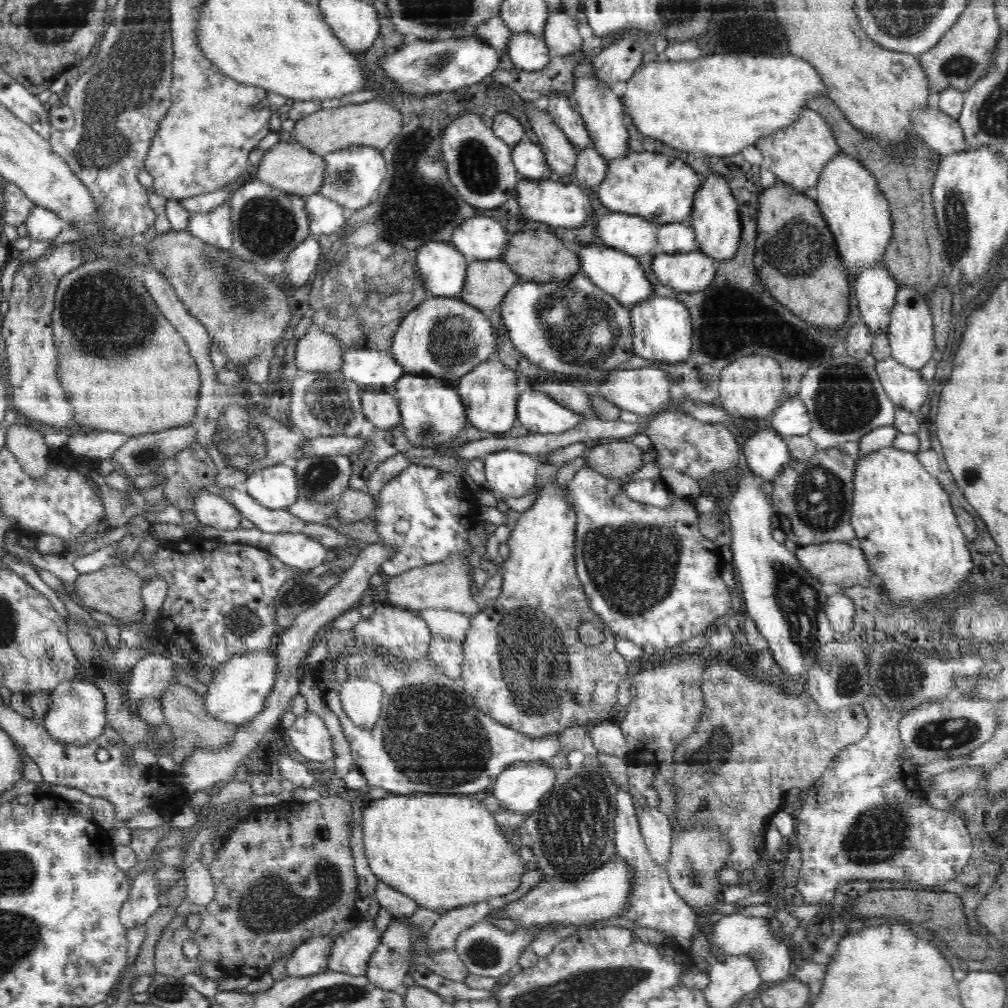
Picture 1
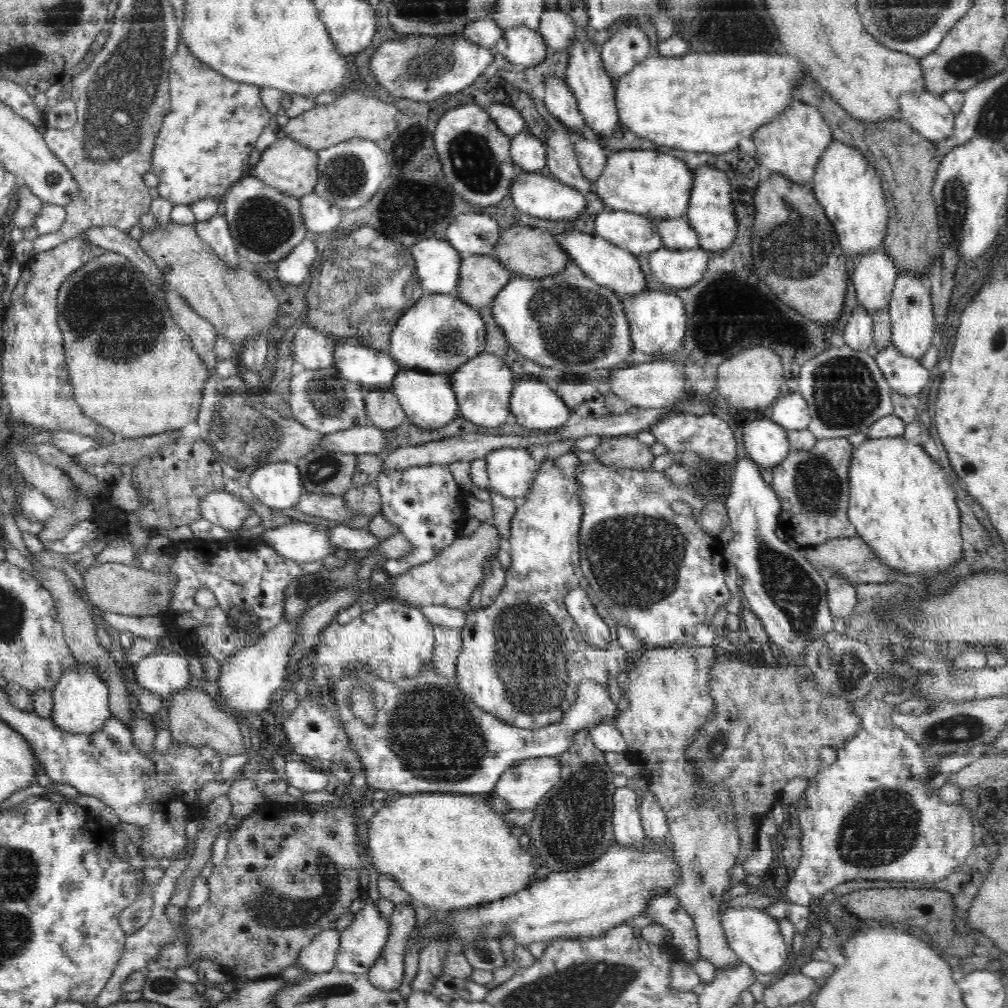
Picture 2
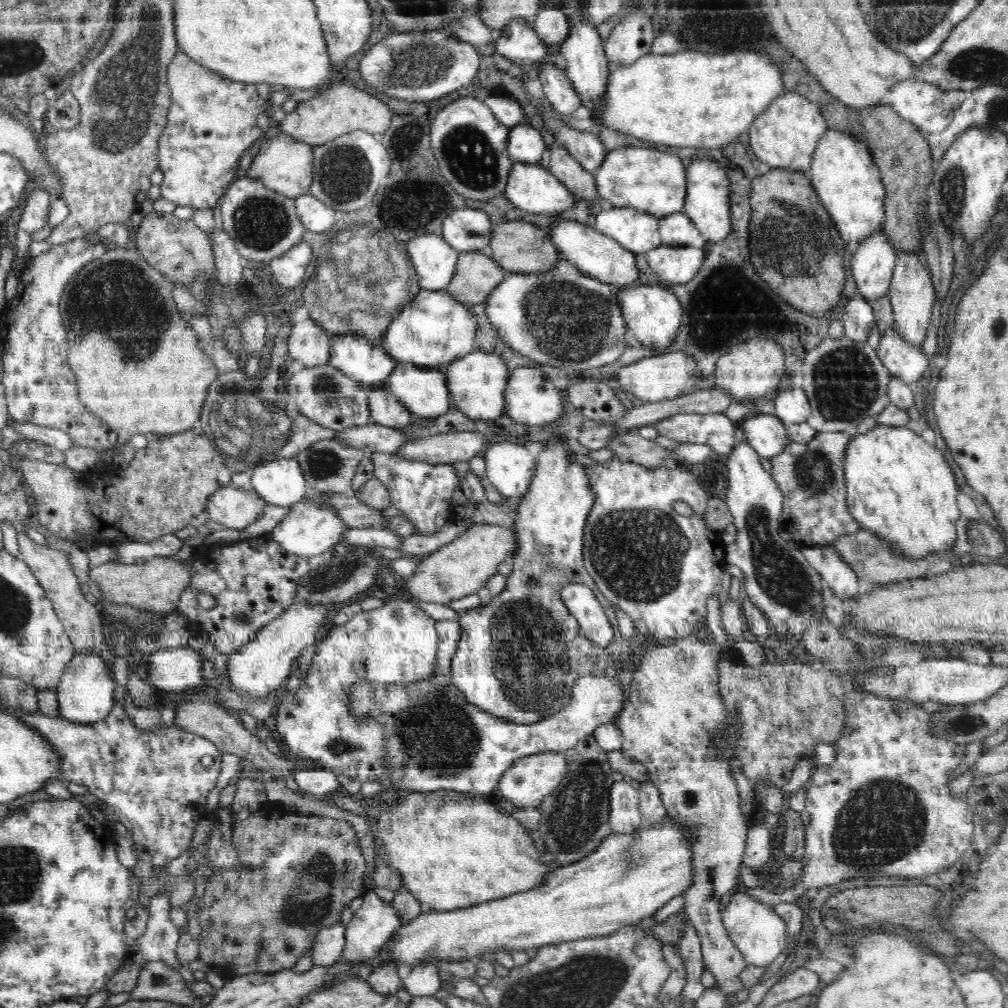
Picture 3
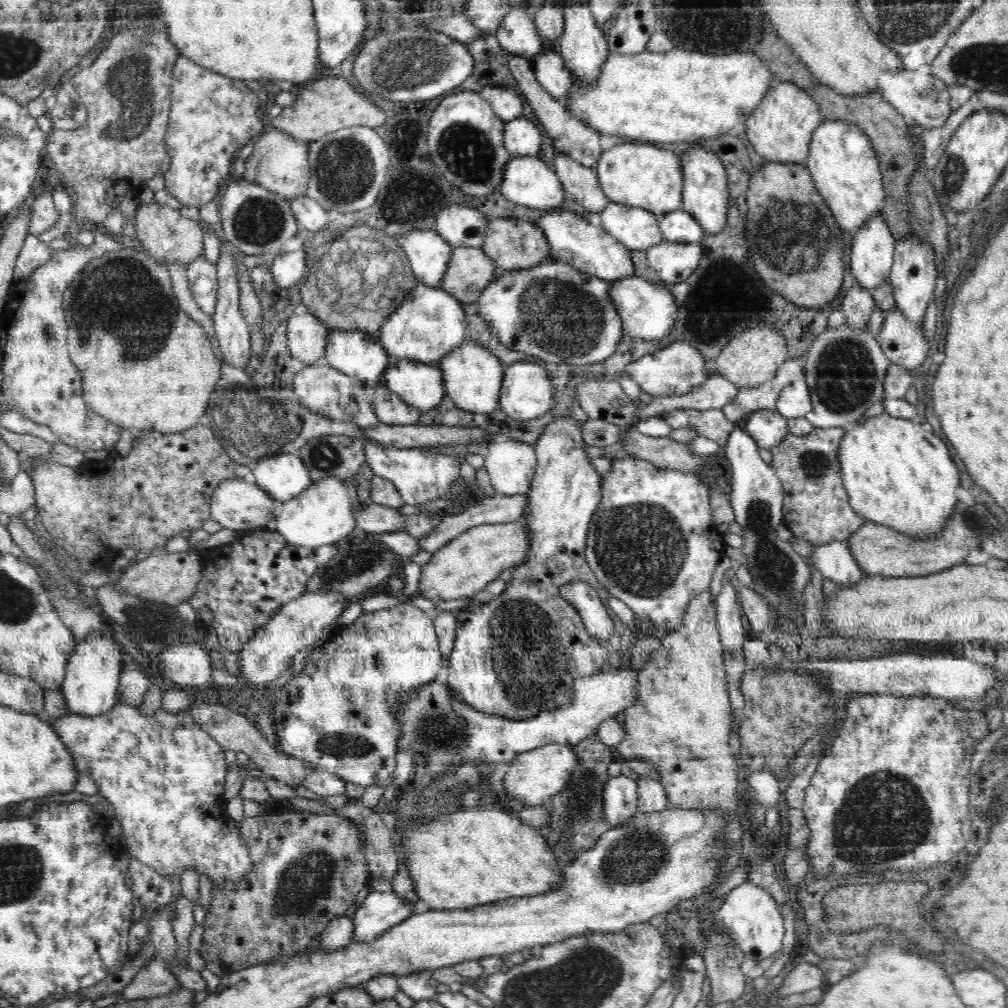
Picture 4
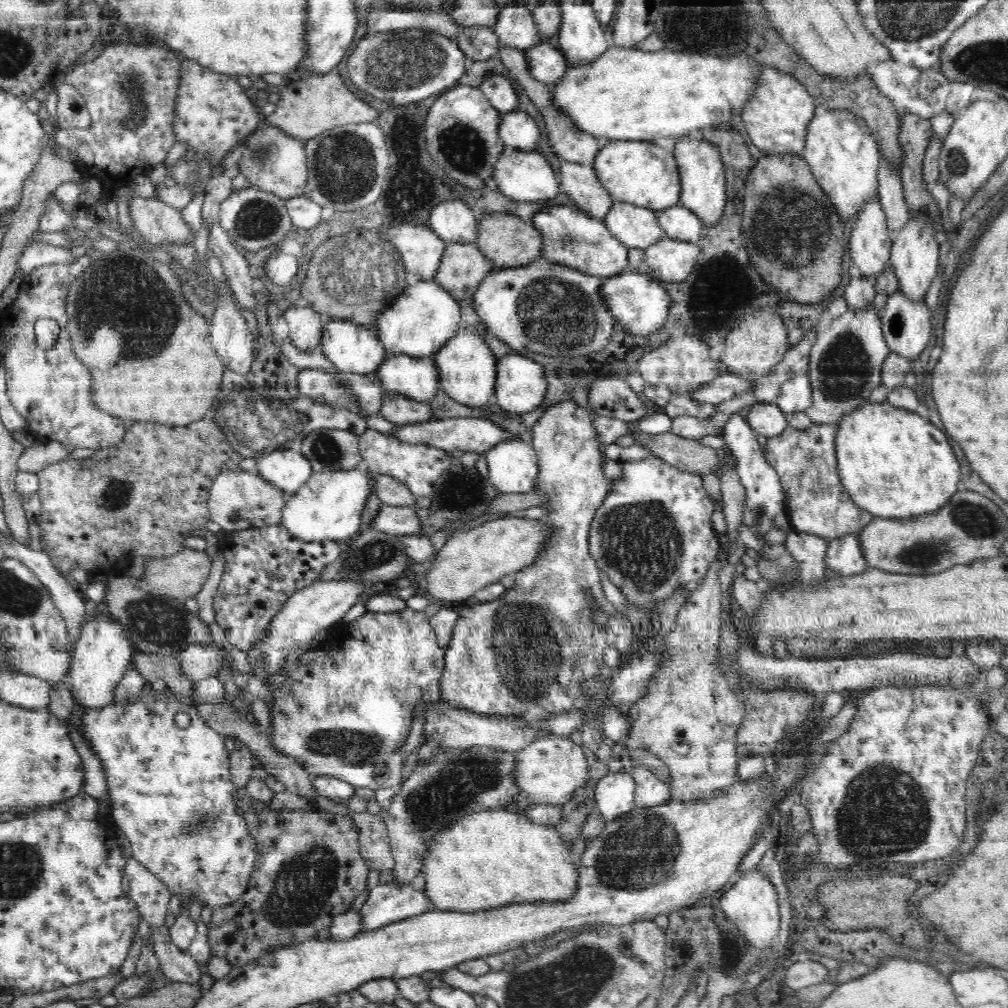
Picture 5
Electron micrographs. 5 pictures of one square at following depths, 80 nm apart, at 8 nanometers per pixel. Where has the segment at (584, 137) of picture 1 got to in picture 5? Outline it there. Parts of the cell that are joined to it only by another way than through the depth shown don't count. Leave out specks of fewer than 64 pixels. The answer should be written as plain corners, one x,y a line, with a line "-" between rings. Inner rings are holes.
538,43
536,46
530,46
528,50
525,51
526,60
528,61
528,68
531,76
546,84
550,90
552,87
560,85
564,81
564,76
568,70
568,63
565,60
565,56
556,49
550,43

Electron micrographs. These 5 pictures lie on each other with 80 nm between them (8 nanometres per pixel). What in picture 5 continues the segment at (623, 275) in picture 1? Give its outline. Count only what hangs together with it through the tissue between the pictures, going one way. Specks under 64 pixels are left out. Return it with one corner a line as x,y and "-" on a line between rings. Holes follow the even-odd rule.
547,204
535,214
533,221
544,241
542,256
548,261
603,278
627,270
629,248
608,231
601,220
590,217
576,206

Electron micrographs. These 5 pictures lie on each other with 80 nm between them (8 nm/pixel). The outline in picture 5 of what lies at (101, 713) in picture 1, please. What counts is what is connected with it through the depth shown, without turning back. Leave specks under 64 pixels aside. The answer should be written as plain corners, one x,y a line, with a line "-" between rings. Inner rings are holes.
90,612
90,620
82,626
71,654
68,676
73,702
90,710
114,704
114,690
128,670
130,658
135,651
120,622
112,622
111,618
104,615
97,617
97,614
95,616

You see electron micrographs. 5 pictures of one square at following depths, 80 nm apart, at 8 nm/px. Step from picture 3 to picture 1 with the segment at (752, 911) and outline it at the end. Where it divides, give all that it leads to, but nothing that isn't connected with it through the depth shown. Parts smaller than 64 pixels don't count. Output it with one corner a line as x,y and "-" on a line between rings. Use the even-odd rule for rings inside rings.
737,911
726,914
711,928
709,942
712,942
720,952
752,957
756,961
764,987
784,982
792,976
790,971
792,962
790,961
790,953
788,953
790,945
783,940
773,920
760,916
744,916
738,914

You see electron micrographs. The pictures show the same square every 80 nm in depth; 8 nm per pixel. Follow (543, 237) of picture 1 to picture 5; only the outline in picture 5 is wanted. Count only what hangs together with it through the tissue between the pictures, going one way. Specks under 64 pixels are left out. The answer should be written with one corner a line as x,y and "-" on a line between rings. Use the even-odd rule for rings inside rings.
503,213
486,214
479,220
476,243
484,256
492,261
495,269
526,266
538,258
543,258
544,241
542,241
540,232
533,224
526,224
526,222
522,222
520,218
513,215

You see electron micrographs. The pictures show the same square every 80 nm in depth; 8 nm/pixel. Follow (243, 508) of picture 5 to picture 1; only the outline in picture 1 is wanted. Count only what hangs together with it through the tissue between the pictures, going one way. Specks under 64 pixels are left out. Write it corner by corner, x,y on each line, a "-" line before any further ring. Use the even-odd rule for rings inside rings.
200,492
194,499
193,512
199,522
220,530
236,530
243,516
221,495

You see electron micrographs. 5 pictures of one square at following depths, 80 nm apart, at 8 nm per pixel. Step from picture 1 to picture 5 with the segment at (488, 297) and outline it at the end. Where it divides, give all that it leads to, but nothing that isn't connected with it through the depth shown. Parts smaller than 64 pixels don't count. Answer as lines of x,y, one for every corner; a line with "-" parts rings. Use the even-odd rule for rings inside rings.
452,242
444,248
434,280
457,301
472,301
480,282
494,270
477,243

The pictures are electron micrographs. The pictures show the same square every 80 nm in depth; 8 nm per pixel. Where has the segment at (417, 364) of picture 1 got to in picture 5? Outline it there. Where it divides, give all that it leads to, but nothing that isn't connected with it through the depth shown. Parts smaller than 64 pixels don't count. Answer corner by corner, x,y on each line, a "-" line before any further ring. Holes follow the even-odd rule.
434,279
421,280
415,285
407,285
392,306
378,312
376,327
379,342
385,346
388,355
405,354
416,358
433,356
456,336
461,324
458,301

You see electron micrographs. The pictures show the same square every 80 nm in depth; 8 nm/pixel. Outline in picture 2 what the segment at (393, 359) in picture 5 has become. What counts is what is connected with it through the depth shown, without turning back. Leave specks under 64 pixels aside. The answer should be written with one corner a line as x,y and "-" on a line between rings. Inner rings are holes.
402,369
391,383
390,390
397,396
400,406
402,406
407,416
407,420
420,430
444,428
459,413
456,395
448,376

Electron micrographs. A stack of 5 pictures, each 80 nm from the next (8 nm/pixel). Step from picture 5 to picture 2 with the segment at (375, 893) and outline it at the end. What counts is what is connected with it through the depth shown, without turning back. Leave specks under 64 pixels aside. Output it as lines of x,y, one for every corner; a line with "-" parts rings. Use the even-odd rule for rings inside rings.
363,893
360,898
366,905
355,914
351,925
340,932
335,969
368,976
369,968
386,944
389,919
380,915
368,894

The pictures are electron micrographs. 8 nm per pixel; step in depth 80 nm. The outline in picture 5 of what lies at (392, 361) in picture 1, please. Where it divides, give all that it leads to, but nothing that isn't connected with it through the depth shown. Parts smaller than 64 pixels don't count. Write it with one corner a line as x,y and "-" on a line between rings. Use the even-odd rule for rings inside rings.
326,318
324,321
324,332
322,332
321,347
328,360
342,373
368,375
377,373
380,366
385,362
388,354
385,346
379,342
379,332
376,324
366,326
344,322
337,318

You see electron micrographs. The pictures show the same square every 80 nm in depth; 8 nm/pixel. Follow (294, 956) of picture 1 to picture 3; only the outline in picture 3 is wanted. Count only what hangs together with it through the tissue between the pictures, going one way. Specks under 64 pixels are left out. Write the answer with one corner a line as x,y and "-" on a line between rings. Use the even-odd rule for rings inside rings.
339,921
315,936
311,945
313,966
332,966
338,962
345,945
345,926

